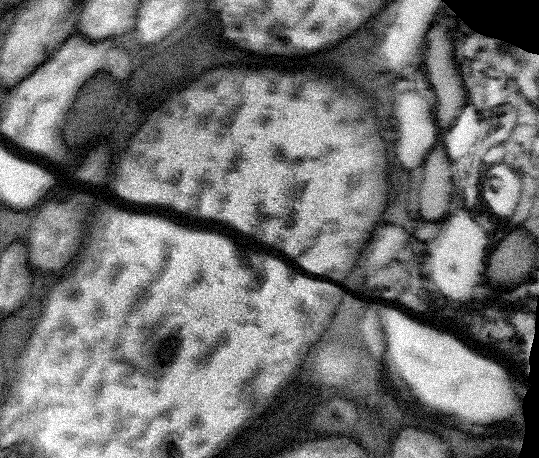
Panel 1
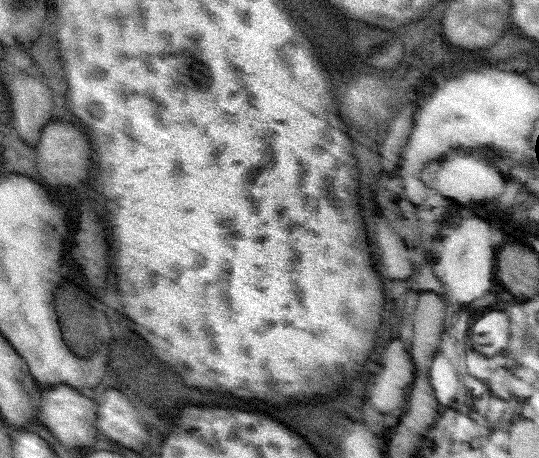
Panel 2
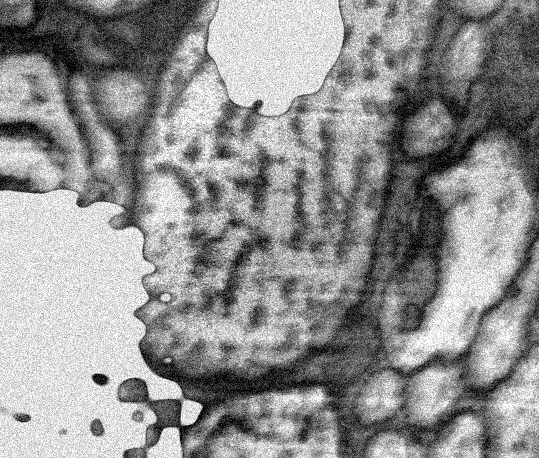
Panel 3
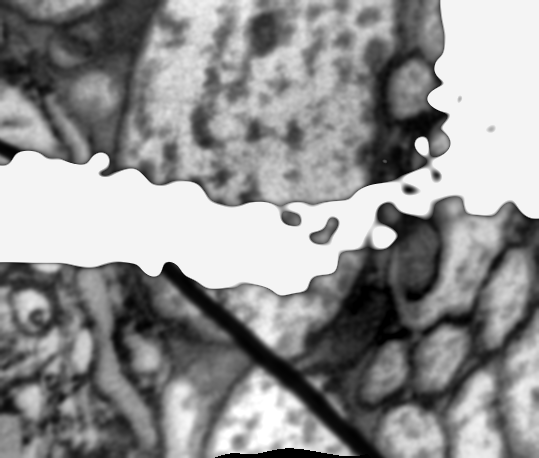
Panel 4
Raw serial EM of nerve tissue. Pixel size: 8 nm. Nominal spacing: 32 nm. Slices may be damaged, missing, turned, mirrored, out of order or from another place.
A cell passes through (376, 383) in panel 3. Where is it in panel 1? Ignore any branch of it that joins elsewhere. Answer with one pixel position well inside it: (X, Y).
(159, 13)

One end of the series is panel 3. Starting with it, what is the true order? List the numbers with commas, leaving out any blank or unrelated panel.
3, 4, 2, 1

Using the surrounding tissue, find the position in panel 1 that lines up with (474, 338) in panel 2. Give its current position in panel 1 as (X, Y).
(483, 182)

